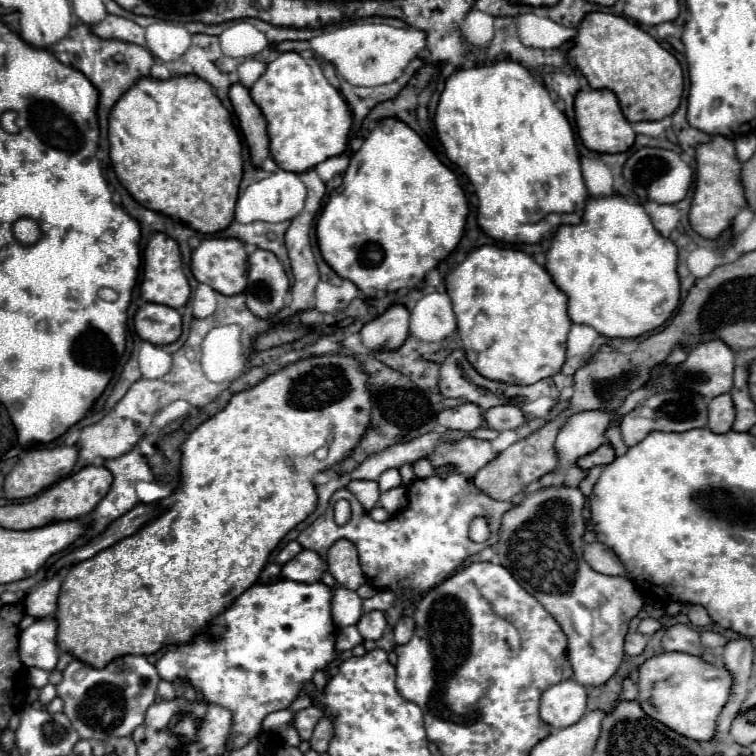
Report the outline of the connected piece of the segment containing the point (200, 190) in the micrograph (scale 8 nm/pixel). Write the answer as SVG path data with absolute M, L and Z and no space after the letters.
M183 75L169 81L155 81L149 77L135 83L111 109L109 145L111 163L119 183L143 207L163 213L205 235L223 231L233 223L243 175L243 147L231 113L219 103L217 95L203 83L203 79Z

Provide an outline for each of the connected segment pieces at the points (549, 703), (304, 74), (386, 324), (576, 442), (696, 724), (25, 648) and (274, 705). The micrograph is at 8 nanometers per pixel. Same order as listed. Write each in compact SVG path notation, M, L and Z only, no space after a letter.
M567 679L549 687L541 695L539 715L549 727L569 727L585 715L585 701L585 687L573 679Z
M293 51L281 53L251 87L251 99L267 121L271 157L283 171L305 173L347 149L353 123L351 111L341 93L325 79L315 59L303 59Z
M393 305L383 315L379 315L375 321L363 325L359 335L367 351L397 351L409 337L409 311L403 305Z
M595 409L595 411L579 411L573 413L567 423L559 429L557 441L555 441L555 451L557 451L557 459L559 459L559 471L563 475L563 485L565 487L579 487L579 483L587 477L587 471L581 469L577 465L577 461L593 451L597 451L607 439L605 439L605 431L613 425L613 421L617 419L615 411L607 411L607 409Z
M661 653L639 667L637 687L637 701L649 717L679 735L695 741L707 741L715 737L715 719L729 699L731 675L725 669L717 669L715 665L687 653Z
M37 619L19 635L19 659L25 667L39 667L43 671L53 671L59 659L59 649L55 645L57 623L55 619Z
M277 579L273 583L255 583L223 615L213 621L211 633L215 639L205 639L199 635L189 645L177 645L173 651L167 651L155 663L159 677L169 683L175 679L187 679L207 703L231 711L233 727L227 739L227 751L231 753L235 749L241 749L263 731L263 719L269 713L287 709L297 699L301 685L305 681L311 681L317 669L325 669L325 665L333 661L337 627L331 619L331 595L333 591L321 581L299 583Z

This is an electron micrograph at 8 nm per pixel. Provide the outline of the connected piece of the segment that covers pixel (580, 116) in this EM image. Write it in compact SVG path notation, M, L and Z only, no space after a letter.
M607 89L579 91L577 97L575 97L575 119L577 119L579 137L583 139L583 145L589 151L595 151L595 153L625 153L635 143L635 133L631 129L631 123L623 117L613 91L607 91Z

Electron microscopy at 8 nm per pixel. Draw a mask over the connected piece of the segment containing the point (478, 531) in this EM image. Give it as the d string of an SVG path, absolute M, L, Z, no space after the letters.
M475 517L475 519L473 519L469 537L471 537L473 541L485 541L485 539L489 537L489 523L487 523L485 517Z

